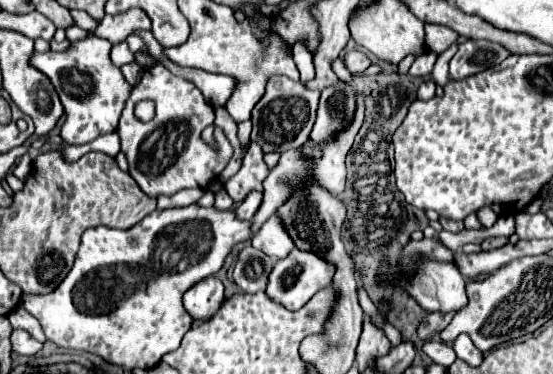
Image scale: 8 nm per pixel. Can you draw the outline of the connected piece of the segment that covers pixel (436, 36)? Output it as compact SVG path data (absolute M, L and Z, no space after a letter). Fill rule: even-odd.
M426 24L426 46L432 52L446 50L452 42L456 42L456 38L458 38L458 34L454 34L454 30L450 30L446 26Z

